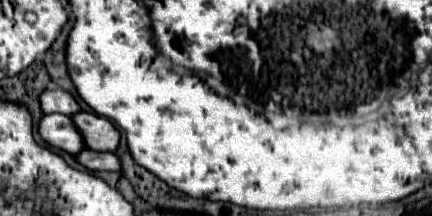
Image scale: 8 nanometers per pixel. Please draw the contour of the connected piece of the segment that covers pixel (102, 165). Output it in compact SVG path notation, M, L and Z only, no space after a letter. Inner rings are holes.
M86 150L86 152L78 154L76 158L88 170L110 170L110 172L120 172L122 170L122 162L114 152Z

